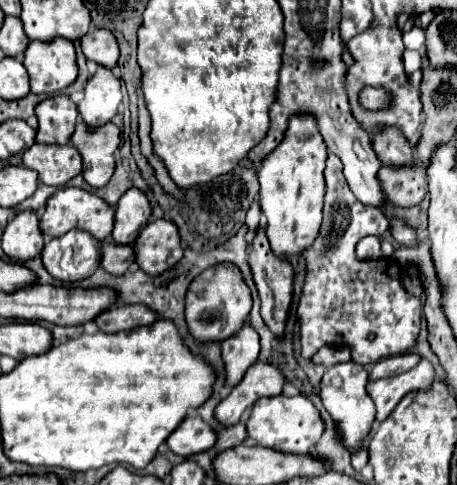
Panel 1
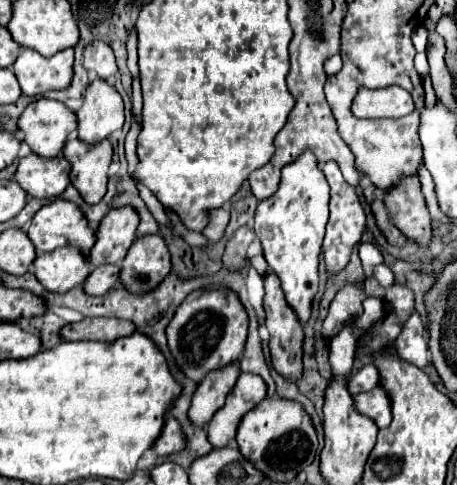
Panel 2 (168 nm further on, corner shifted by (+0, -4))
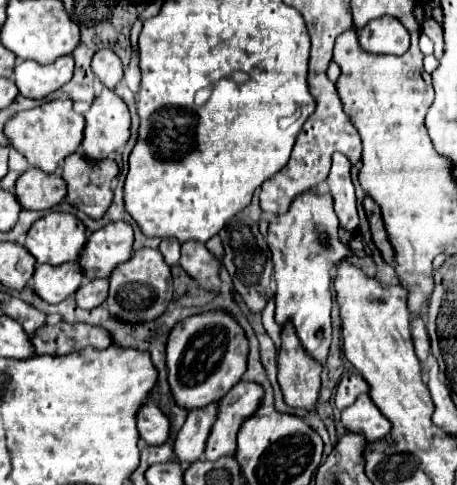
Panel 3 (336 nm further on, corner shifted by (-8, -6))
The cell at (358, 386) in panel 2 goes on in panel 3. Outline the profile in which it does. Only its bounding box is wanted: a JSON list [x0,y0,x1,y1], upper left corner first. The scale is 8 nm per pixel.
[334,374,368,410]

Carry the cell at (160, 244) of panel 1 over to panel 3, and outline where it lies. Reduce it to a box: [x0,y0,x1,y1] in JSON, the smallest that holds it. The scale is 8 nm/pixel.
[106,248,172,322]

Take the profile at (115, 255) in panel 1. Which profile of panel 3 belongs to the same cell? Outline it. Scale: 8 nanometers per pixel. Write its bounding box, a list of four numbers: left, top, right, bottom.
[76,278,108,310]

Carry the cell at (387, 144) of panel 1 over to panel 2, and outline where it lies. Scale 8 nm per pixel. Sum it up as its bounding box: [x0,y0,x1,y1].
[384,178,432,246]

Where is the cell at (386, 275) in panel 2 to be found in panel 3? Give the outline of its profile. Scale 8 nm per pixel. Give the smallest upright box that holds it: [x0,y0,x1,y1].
[266,192,366,362]

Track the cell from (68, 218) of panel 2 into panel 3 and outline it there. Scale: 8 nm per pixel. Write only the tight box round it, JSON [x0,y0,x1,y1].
[24,212,86,266]

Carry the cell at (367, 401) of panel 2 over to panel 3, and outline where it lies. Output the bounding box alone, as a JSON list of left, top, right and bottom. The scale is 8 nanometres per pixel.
[342,394,392,442]

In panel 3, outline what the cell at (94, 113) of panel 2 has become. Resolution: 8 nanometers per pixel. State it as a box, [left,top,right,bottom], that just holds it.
[82,88,130,160]

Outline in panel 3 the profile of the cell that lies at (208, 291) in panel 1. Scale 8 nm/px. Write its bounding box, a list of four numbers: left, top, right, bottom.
[166,310,248,410]

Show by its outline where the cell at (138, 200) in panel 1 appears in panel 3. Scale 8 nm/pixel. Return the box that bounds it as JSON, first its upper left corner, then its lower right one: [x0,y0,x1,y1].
[78,220,132,278]

